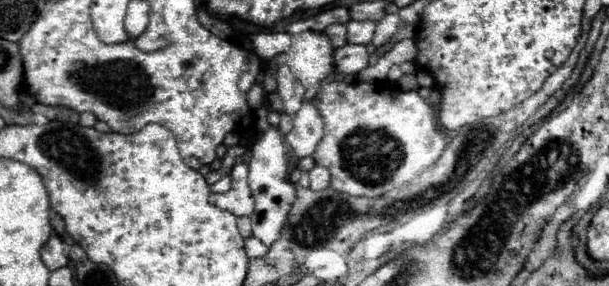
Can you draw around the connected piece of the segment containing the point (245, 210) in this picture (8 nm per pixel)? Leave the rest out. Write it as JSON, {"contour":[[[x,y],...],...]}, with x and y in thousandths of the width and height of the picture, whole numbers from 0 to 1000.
{"contour":[[[388,573],[378,615],[381,657],[368,678],[345,678],[345,713],[374,734],[384,755],[411,755],[417,741],[417,692],[407,657],[407,580]]]}

